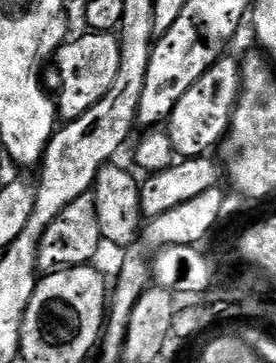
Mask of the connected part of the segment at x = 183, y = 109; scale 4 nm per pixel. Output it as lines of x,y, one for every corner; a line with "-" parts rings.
235,58
218,59
183,97
179,97
179,105
170,113
167,130
171,137
174,156
181,159
199,159
210,154
209,151
218,146
229,132
229,122
233,119
233,110
237,104
237,96
241,94
241,65

